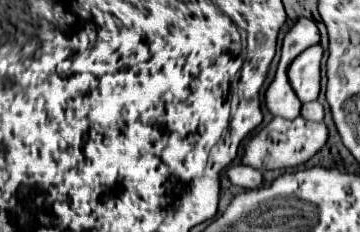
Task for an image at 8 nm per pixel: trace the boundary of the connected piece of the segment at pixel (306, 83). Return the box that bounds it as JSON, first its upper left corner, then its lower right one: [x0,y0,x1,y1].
[288,44,322,102]

